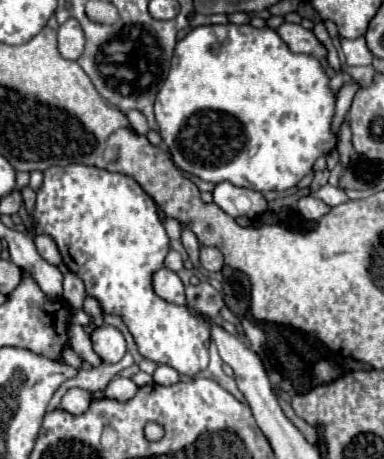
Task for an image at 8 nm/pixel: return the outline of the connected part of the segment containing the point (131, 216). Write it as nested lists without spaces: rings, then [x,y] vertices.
[[[84,164],[50,166],[44,170],[42,186],[36,190],[36,206],[32,218],[34,232],[50,236],[56,242],[64,264],[68,268],[72,266],[72,272],[84,282],[86,296],[96,298],[104,314],[116,314],[122,318],[134,336],[138,352],[146,360],[152,360],[156,364],[170,364],[174,370],[188,378],[194,378],[208,366],[208,324],[196,320],[184,306],[170,304],[154,292],[152,276],[164,266],[170,240],[166,236],[164,224],[160,222],[154,200],[140,188],[136,180]]]

